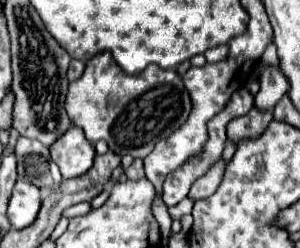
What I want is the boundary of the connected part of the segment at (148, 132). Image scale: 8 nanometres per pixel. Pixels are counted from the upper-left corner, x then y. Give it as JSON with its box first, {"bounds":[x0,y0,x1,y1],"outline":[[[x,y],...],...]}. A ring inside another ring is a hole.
{"bounds":[65,51,191,159],"outline":[[[103,51],[87,63],[81,79],[69,85],[65,109],[73,125],[81,127],[91,143],[105,139],[113,153],[143,159],[161,139],[169,137],[187,121],[191,97],[177,71],[149,65],[141,75],[127,75],[115,63],[113,55]]]}

